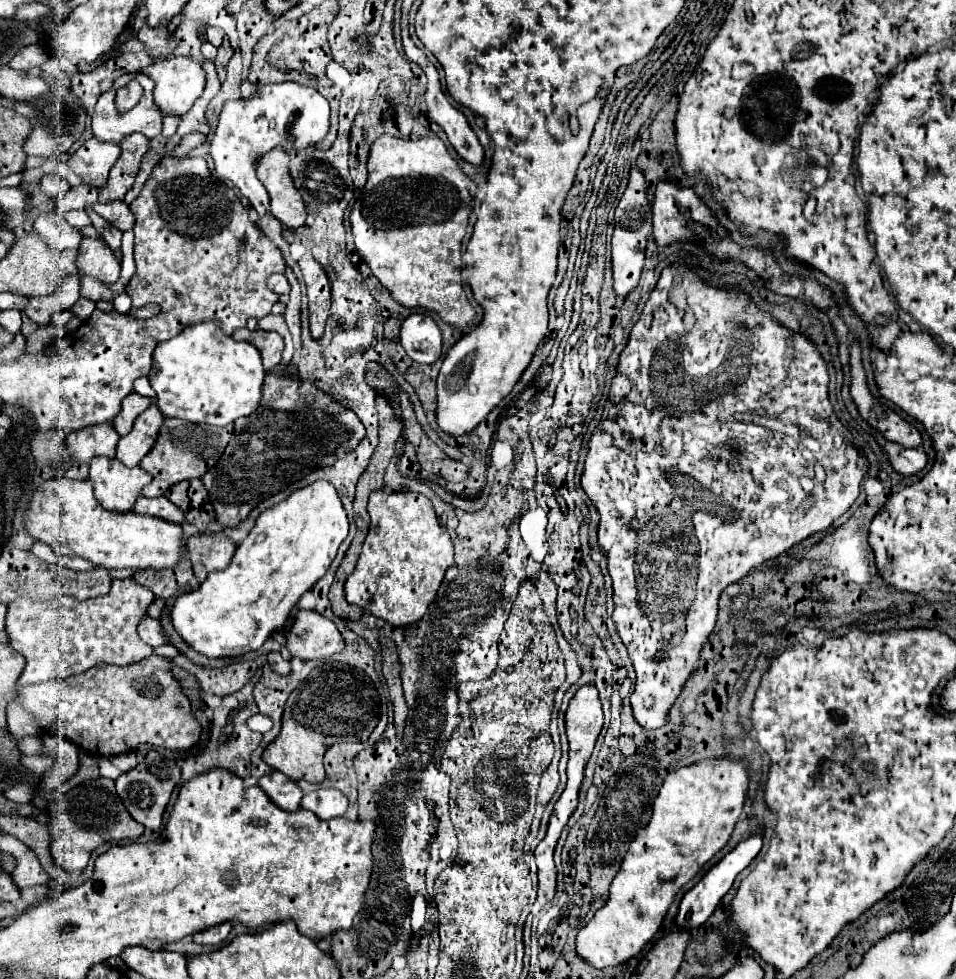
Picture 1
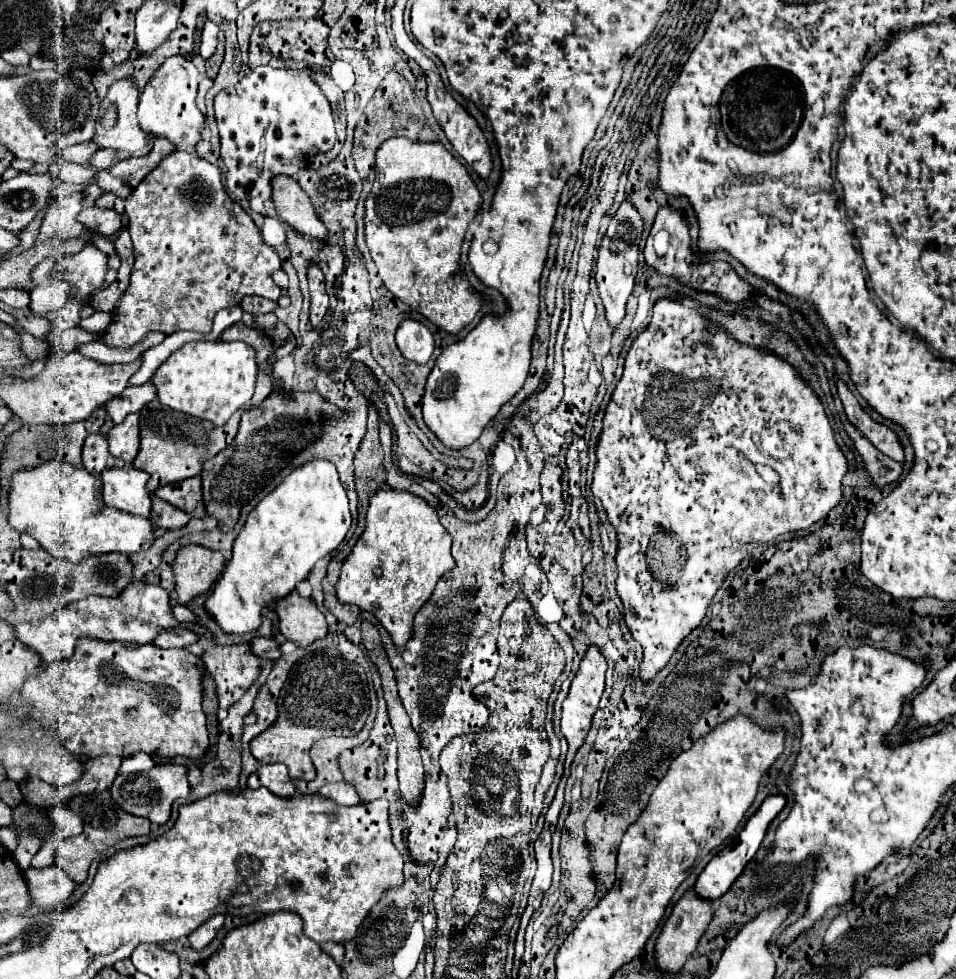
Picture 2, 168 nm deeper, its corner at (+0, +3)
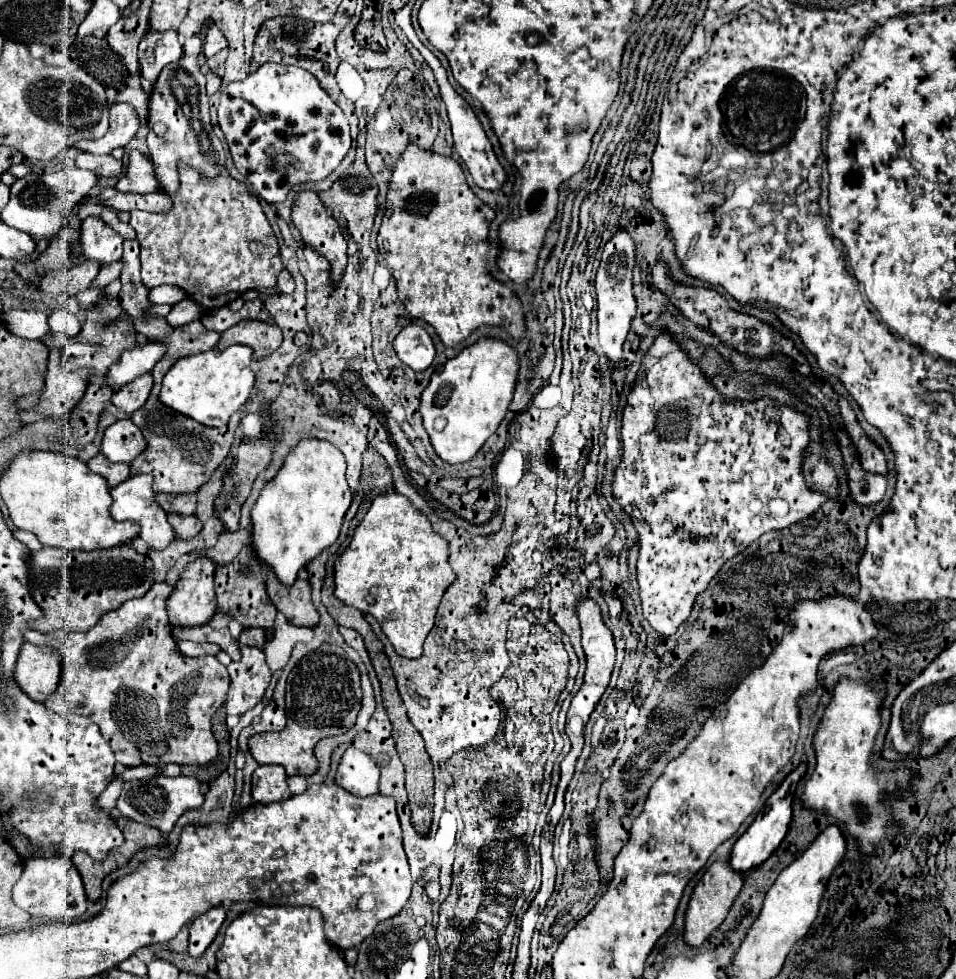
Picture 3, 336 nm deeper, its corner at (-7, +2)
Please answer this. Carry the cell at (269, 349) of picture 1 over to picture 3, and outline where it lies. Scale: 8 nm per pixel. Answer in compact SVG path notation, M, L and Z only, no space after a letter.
M241 320L239 324L225 330L217 342L219 350L233 344L245 344L253 348L253 360L261 360L281 346L281 332L275 324L259 320Z

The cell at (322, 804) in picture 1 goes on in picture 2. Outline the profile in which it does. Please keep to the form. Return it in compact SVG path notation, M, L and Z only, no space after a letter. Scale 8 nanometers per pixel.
M340 781L340 783L328 783L318 793L322 797L326 797L326 799L332 799L336 805L352 807L352 805L360 803L360 797L356 797L354 787L350 783L344 783L344 781Z

